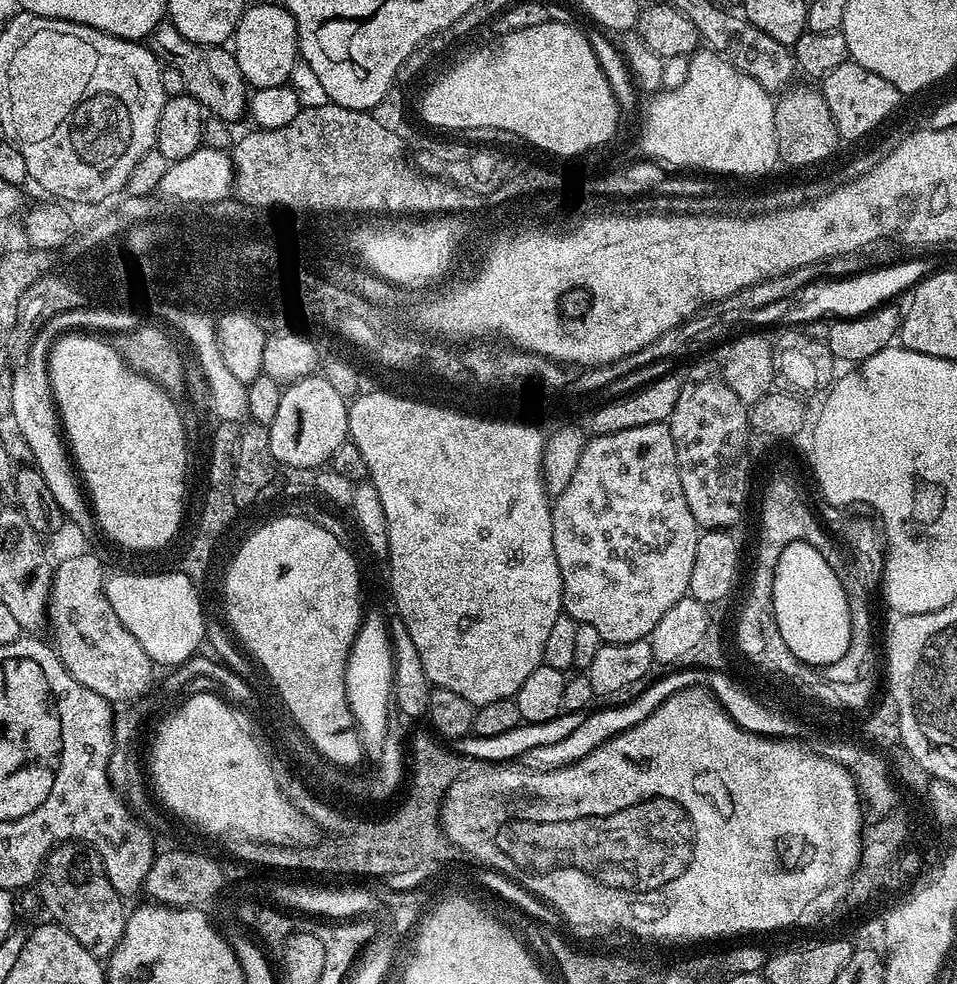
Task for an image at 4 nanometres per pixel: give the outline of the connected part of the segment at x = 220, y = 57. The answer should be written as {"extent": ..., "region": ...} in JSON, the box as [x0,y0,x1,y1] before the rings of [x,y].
{"extent":[150,22,246,120],"region":[[[161,22],[152,31],[150,47],[155,56],[165,58],[167,63],[177,68],[185,83],[184,92],[195,97],[212,115],[220,120],[236,120],[246,112],[246,81],[238,66],[235,55],[227,52],[227,47],[190,42],[171,22]]]}

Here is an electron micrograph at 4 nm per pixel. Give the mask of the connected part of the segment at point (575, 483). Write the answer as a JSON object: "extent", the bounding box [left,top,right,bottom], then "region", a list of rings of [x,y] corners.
{"extent":[552,423,702,644],"region":[[[667,423],[651,424],[650,426],[634,426],[634,430],[618,430],[618,434],[606,434],[605,436],[592,436],[587,441],[582,450],[582,458],[578,458],[578,470],[574,470],[574,478],[570,478],[570,482],[566,486],[566,490],[562,490],[562,494],[555,497],[552,504],[552,537],[554,538],[554,554],[558,558],[558,570],[562,574],[562,582],[564,583],[564,607],[563,611],[569,616],[576,619],[577,624],[589,624],[594,626],[594,630],[598,630],[601,641],[610,644],[621,644],[622,642],[634,642],[635,640],[643,640],[651,637],[654,626],[658,626],[658,622],[662,619],[662,614],[666,614],[666,610],[670,610],[670,606],[674,606],[674,602],[678,602],[683,596],[688,595],[688,587],[690,586],[690,574],[694,570],[694,554],[698,550],[698,542],[702,535],[702,529],[697,524],[694,514],[690,514],[690,506],[686,506],[686,494],[682,494],[682,478],[678,478],[678,462],[674,454],[674,442],[672,435],[668,429]]]}

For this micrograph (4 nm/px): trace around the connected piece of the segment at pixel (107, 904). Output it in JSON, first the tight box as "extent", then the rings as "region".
{"extent":[38,842,124,957],"region":[[[60,842],[49,851],[38,873],[40,900],[51,919],[66,929],[88,952],[97,957],[111,955],[124,933],[124,920],[117,918],[116,902],[120,900],[110,878],[104,872],[100,857],[87,847]]]}

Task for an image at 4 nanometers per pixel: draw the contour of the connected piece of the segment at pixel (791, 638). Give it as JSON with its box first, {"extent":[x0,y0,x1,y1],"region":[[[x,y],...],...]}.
{"extent":[773,540,851,664],"region":[[[803,540],[794,541],[782,550],[774,574],[773,614],[786,646],[804,664],[834,664],[851,646],[847,594],[819,551]]]}

